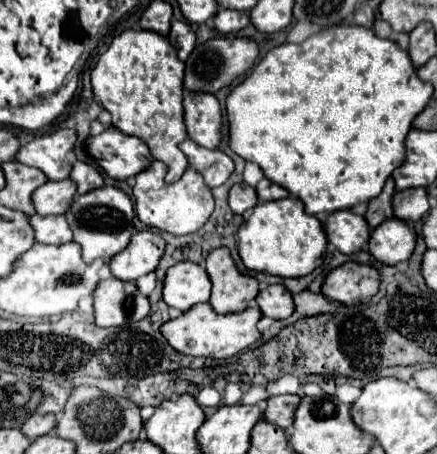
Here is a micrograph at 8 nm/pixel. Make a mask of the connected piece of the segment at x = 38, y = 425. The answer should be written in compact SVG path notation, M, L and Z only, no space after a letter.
M36 414L32 418L28 418L22 426L24 434L28 434L28 438L38 438L38 436L44 436L48 432L54 432L54 426L56 426L56 416L54 414Z

